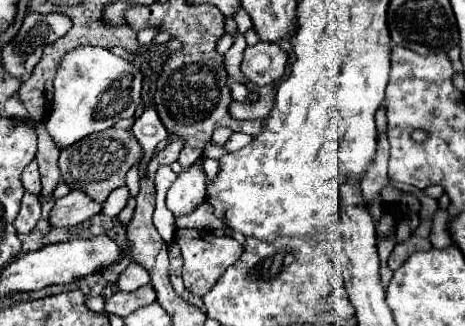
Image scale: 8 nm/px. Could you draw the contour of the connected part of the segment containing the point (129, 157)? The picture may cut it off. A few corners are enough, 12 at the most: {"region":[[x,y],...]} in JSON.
{"region":[[125,129],[87,135],[59,157],[71,189],[105,203],[143,149]]}

